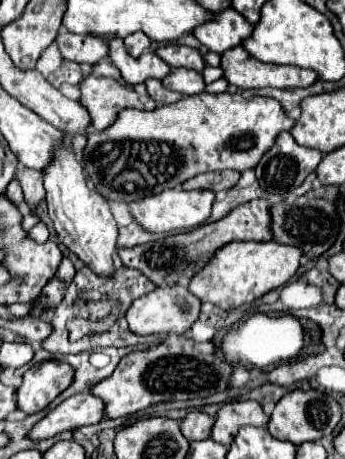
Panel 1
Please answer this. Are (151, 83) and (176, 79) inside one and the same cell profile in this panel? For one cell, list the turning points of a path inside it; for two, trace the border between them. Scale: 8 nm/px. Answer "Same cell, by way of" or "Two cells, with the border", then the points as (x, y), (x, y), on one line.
Two cells, with the border (162, 80), (163, 86), (165, 88), (177, 92), (182, 92), (184, 95)

